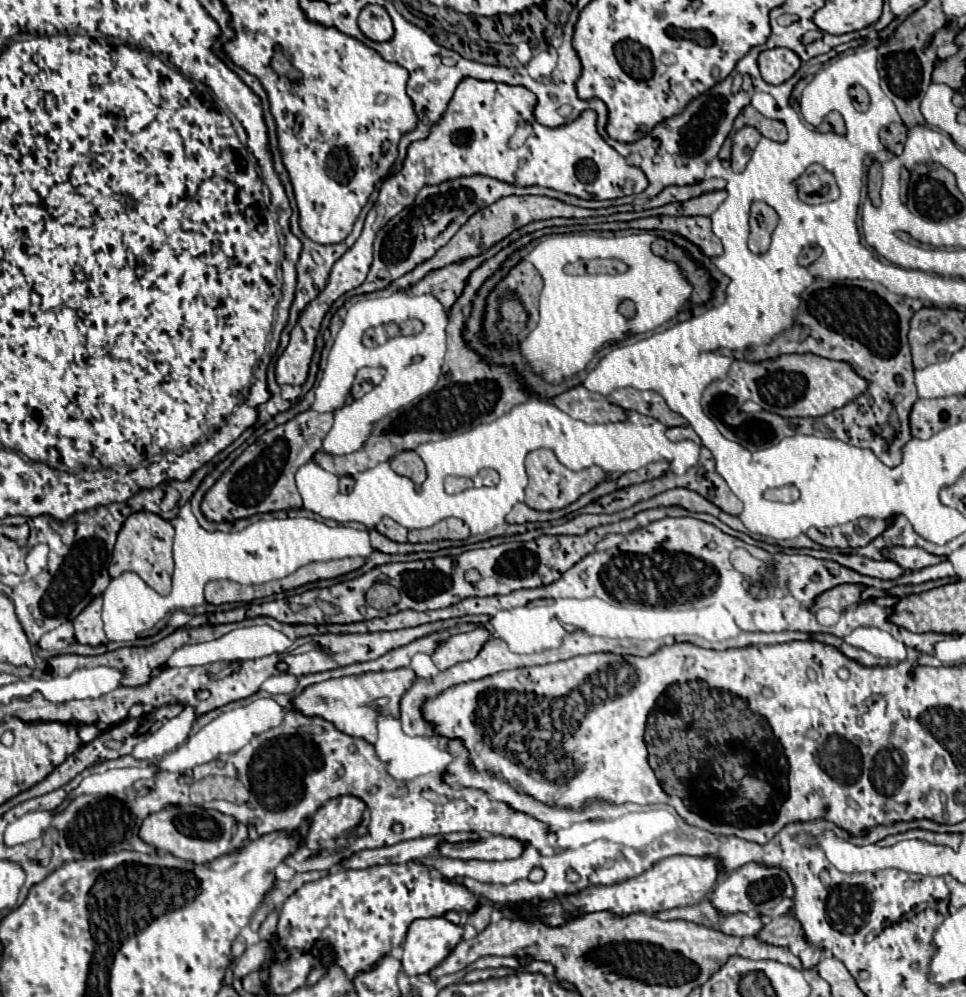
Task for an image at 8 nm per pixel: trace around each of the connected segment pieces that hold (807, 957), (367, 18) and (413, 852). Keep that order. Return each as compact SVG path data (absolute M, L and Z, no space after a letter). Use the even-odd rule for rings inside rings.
M808 945L804 951L800 951L798 957L800 957L804 969L812 971L812 969L820 963L820 955L822 955L822 949L818 949L818 947L814 947L814 945Z
M366 5L366 9L362 9L358 17L358 27L370 41L376 41L376 43L386 43L394 37L390 15L386 13L384 7L378 7L378 5Z
M450 833L448 837L426 837L426 839L414 839L414 841L402 841L392 847L382 849L368 849L362 853L354 853L348 859L342 859L342 867L346 869L366 869L372 865L384 865L384 863L408 863L416 861L420 857L426 857L436 851L436 845L440 839L446 841L466 841L466 839L478 839L476 833Z

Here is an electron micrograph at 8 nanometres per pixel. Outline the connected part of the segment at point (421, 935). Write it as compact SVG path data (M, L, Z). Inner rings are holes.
M444 917L416 919L402 945L402 967L408 977L426 975L436 969L460 943L464 929L452 925Z

